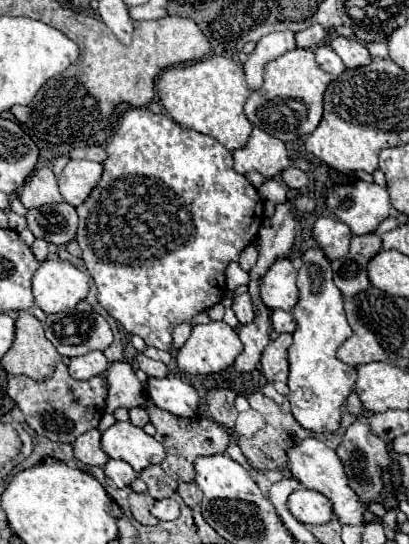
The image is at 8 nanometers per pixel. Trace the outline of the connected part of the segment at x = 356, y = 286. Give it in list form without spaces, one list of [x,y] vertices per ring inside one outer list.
[[[355,235],[351,239],[349,253],[331,263],[333,281],[345,297],[353,297],[369,287],[367,263],[377,251],[381,251],[381,239],[377,235]]]

